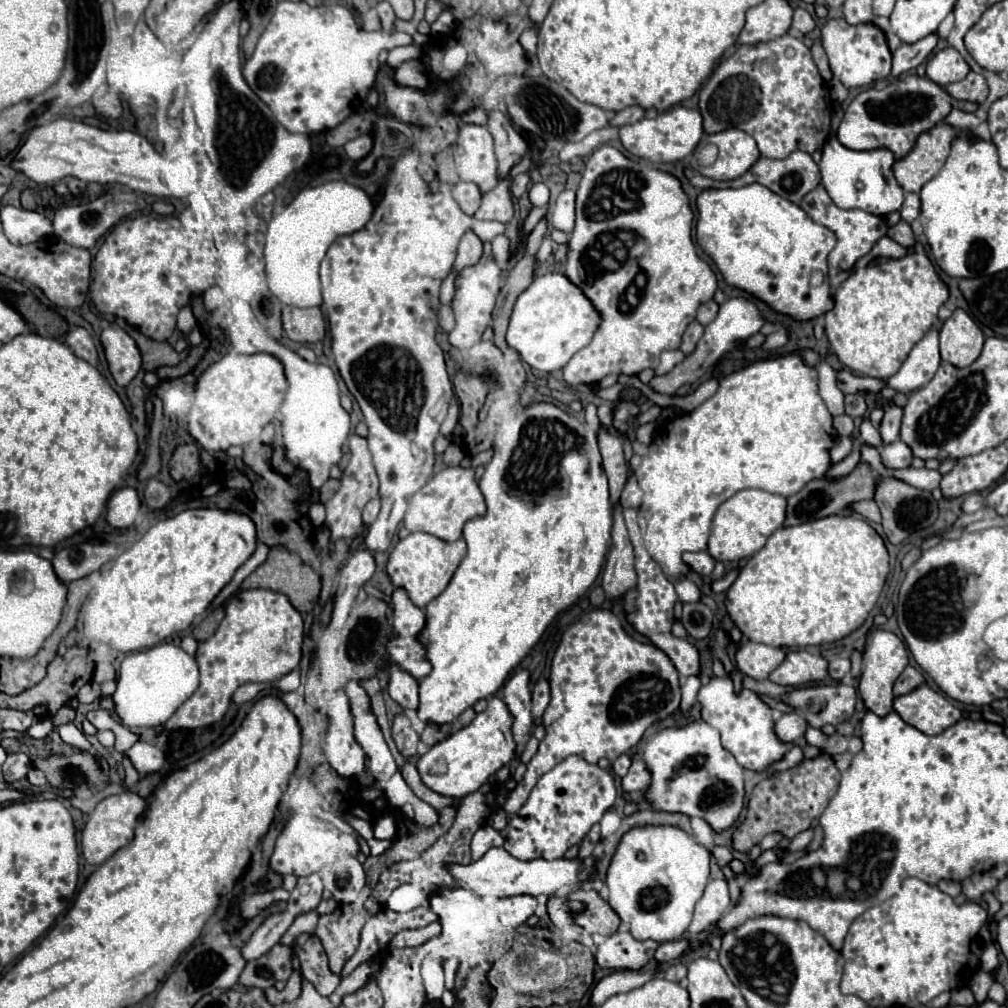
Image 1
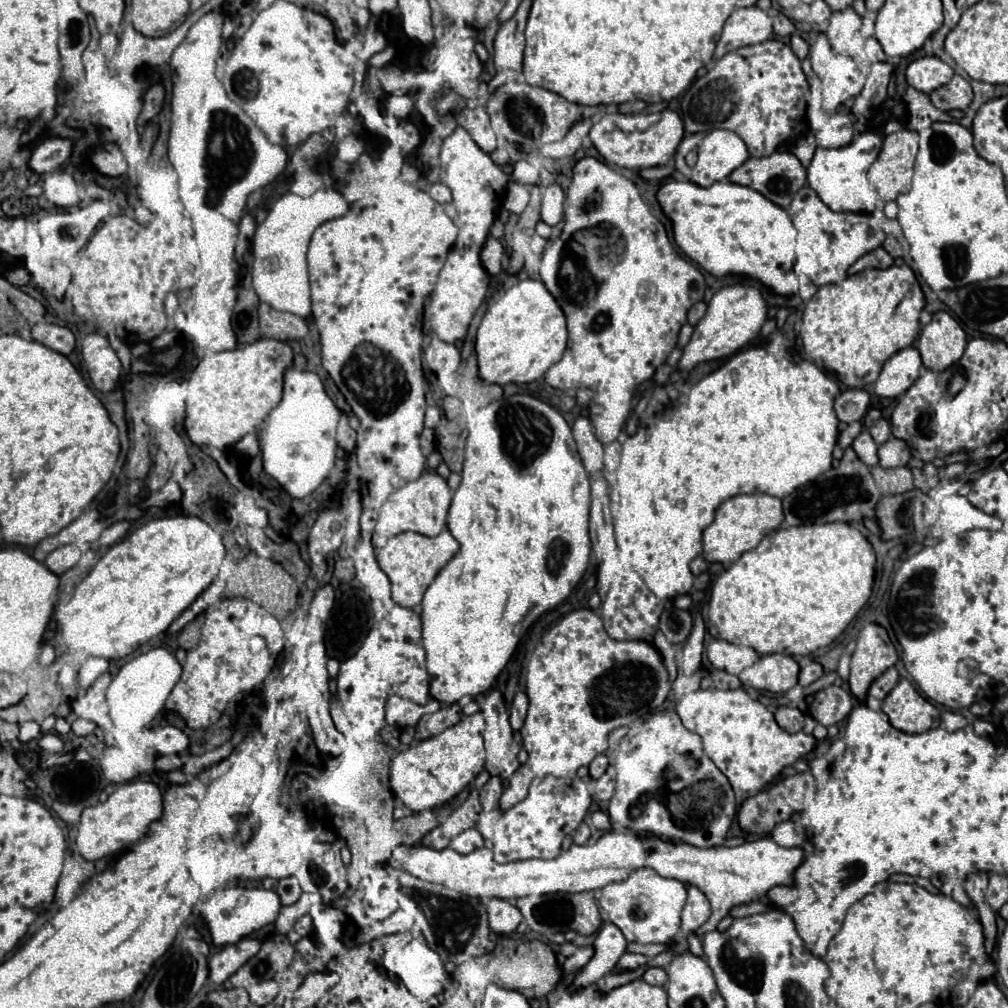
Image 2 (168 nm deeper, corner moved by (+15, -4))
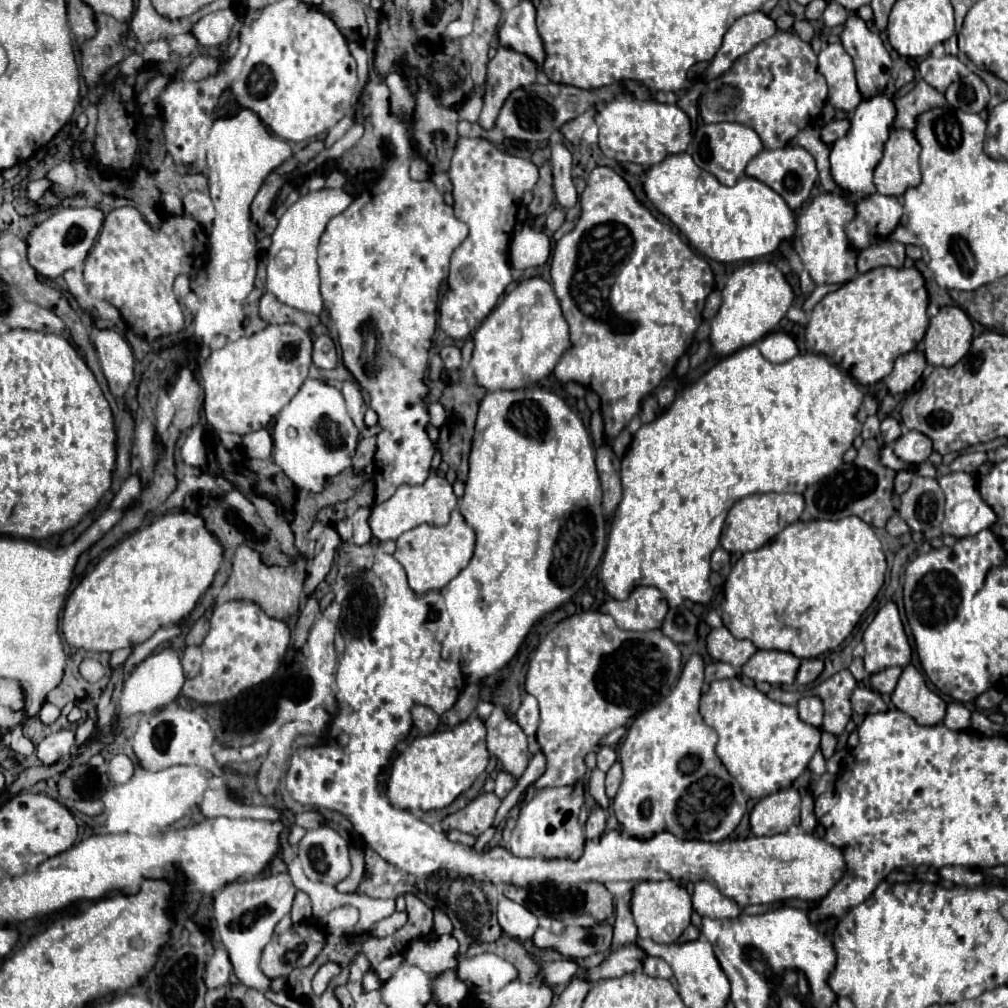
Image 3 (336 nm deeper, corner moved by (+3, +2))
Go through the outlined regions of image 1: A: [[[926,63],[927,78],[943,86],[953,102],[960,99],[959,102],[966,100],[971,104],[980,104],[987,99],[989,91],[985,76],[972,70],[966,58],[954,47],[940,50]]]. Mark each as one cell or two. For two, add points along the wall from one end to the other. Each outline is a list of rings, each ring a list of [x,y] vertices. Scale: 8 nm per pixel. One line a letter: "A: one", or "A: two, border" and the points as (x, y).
A: two, border (971, 69), (963, 78), (950, 82), (944, 88)

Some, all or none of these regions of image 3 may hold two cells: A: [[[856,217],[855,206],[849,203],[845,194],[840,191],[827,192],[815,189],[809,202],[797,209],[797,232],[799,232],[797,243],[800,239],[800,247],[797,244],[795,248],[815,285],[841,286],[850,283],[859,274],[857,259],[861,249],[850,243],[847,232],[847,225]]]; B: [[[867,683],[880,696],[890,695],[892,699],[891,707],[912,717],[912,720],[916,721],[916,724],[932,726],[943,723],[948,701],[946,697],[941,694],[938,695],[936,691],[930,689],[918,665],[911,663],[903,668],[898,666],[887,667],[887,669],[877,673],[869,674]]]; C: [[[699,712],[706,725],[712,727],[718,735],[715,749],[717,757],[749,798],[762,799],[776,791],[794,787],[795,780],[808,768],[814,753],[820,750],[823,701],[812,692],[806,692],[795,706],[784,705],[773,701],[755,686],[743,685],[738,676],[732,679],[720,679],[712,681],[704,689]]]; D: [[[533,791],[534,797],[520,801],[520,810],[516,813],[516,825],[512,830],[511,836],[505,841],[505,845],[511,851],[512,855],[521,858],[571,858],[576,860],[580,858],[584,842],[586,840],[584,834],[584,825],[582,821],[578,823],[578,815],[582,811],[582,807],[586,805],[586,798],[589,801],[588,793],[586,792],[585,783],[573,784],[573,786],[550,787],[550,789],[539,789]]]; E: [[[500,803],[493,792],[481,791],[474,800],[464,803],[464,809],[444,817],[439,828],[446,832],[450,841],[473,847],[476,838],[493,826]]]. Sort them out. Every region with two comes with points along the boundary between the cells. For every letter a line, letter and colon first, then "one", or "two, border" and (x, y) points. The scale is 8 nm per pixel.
A: one
B: two, border (903, 668), (891, 692), (891, 696)
C: two, border (796, 705), (797, 713), (802, 720), (820, 728)
D: one
E: two, border (446, 833), (449, 830), (457, 829), (477, 837)

